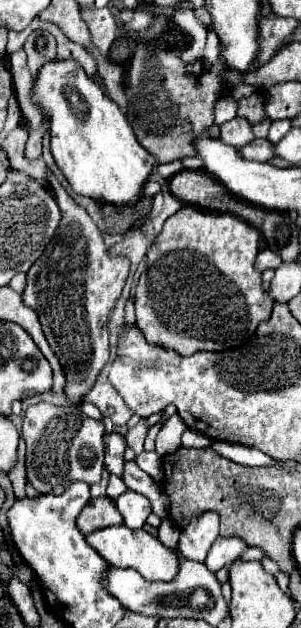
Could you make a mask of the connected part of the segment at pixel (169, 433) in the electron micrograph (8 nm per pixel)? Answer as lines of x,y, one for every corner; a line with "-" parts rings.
178,414
168,416
156,436
156,452
160,456
176,452
180,448
180,436
184,430
186,430
186,424
182,422
182,418

